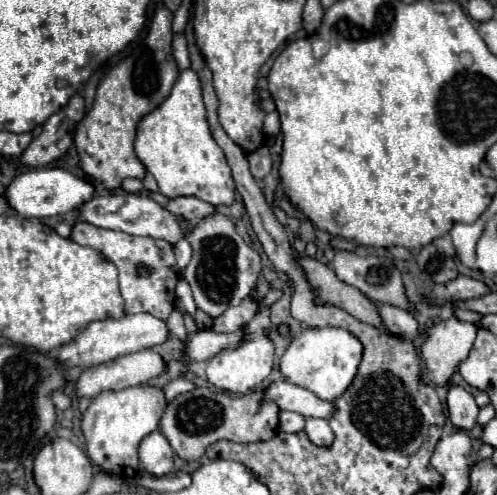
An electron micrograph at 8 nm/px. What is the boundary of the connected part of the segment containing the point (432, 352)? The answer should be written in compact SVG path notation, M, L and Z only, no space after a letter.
M450 316L448 320L442 320L426 330L426 338L422 340L418 356L422 358L422 382L430 386L446 386L450 384L452 376L458 372L460 362L464 362L472 350L472 344L476 340L476 324L462 322L456 316Z

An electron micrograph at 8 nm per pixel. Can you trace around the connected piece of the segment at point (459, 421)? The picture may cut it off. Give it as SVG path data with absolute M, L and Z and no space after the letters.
M450 386L448 388L448 416L450 416L450 422L456 428L472 430L476 426L478 412L480 412L480 408L474 402L472 394L468 394L460 386Z

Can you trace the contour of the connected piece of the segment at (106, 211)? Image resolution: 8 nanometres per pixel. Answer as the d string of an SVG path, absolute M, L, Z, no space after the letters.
M124 192L124 194L110 194L110 196L94 196L82 206L78 206L78 220L106 230L126 232L132 236L150 236L156 240L166 240L170 244L176 244L180 238L186 236L186 228L184 230L180 228L182 220L178 216L172 216L168 210L164 210L146 194Z

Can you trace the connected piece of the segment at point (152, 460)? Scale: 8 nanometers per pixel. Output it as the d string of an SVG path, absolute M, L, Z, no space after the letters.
M152 432L140 444L140 464L152 476L164 476L174 468L174 450L160 432Z

